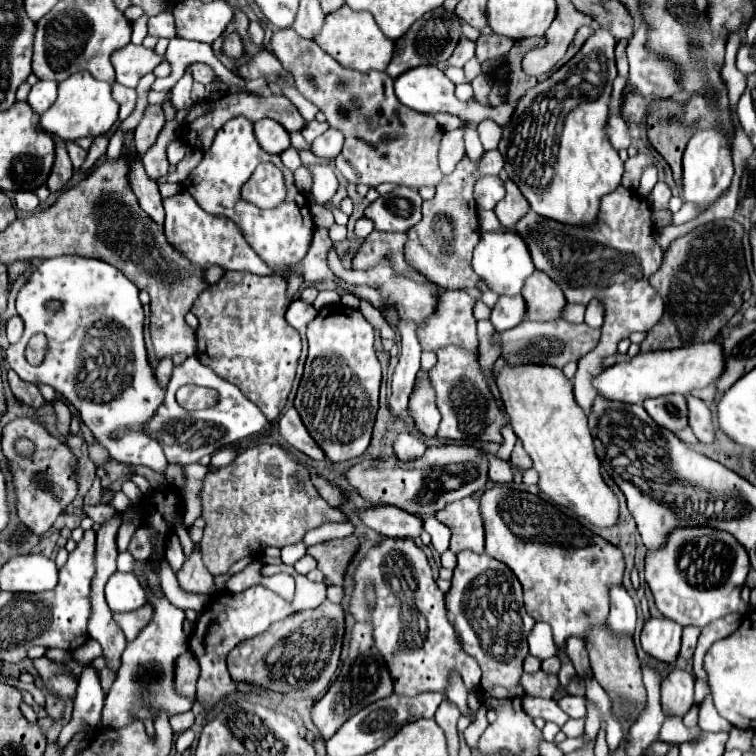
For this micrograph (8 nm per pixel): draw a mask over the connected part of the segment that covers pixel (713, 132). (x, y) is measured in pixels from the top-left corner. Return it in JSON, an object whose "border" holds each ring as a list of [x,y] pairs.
{"border":[[[702,129],[700,133],[692,135],[684,151],[684,175],[682,175],[684,201],[694,201],[700,205],[714,203],[720,197],[720,193],[730,185],[734,175],[734,165],[728,141],[730,141],[728,135],[720,129]]]}

